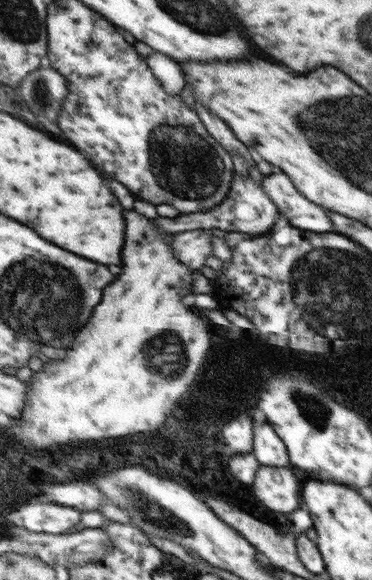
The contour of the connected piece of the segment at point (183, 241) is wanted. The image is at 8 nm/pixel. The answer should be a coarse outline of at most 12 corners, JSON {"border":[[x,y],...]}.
{"border":[[206,230],[173,234],[177,260],[201,270],[213,256]]}

